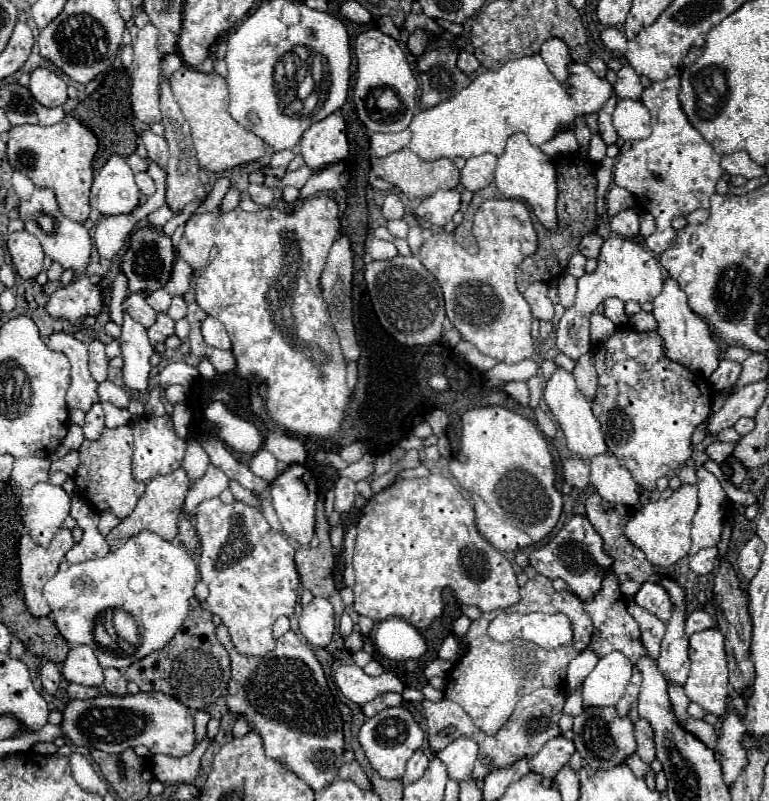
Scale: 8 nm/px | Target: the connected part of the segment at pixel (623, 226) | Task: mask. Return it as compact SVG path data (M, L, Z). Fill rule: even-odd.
M629 208L621 210L611 218L611 232L627 238L639 236L639 216Z

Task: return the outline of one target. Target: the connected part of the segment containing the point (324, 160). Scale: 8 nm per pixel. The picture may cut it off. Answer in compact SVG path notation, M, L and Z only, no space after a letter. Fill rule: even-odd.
M333 112L325 120L311 124L305 130L299 146L305 164L313 170L319 170L325 164L345 160L349 154L349 142L347 126L341 112Z

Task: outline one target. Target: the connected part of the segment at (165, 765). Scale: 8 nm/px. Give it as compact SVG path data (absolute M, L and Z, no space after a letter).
M203 738L191 754L181 756L181 758L173 758L173 756L165 756L165 754L155 754L153 756L153 774L157 780L161 782L193 782L199 770L199 760L203 756L203 752L211 746L211 738Z

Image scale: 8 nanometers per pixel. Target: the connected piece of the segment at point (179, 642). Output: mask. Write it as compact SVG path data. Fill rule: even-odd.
M197 606L189 610L189 616L185 618L183 626L177 630L173 640L165 648L125 668L123 676L129 682L135 682L143 692L159 690L181 700L187 708L199 710L209 706L211 702L215 702L219 696L227 692L229 654L215 636L211 614L205 608Z

